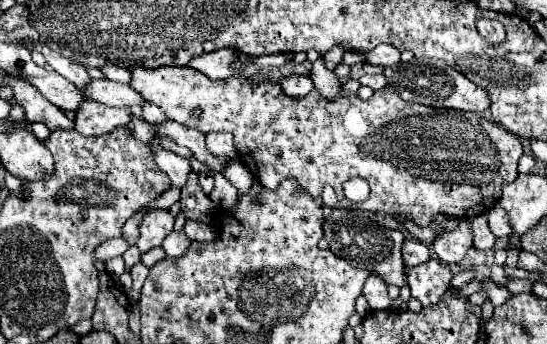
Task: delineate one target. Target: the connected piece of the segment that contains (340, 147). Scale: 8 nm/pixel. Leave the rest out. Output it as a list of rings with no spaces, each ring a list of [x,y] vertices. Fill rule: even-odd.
[[[129,67],[129,71],[131,87],[161,107],[169,119],[185,127],[195,127],[201,133],[233,133],[239,161],[245,163],[253,177],[269,191],[277,191],[279,181],[287,177],[297,179],[311,197],[321,197],[323,187],[333,185],[337,199],[345,209],[363,209],[381,217],[405,217],[419,227],[427,227],[437,213],[455,219],[483,215],[499,201],[501,187],[519,175],[517,163],[523,155],[523,145],[515,135],[509,135],[509,131],[477,113],[409,103],[389,85],[375,91],[369,99],[343,91],[339,91],[335,99],[327,99],[317,89],[305,97],[293,99],[273,81],[251,81],[245,77],[213,81],[191,67]],[[195,109],[201,109],[201,119],[191,117],[191,111]],[[351,177],[365,177],[369,181],[371,195],[367,201],[351,203],[345,199],[341,185]]]

